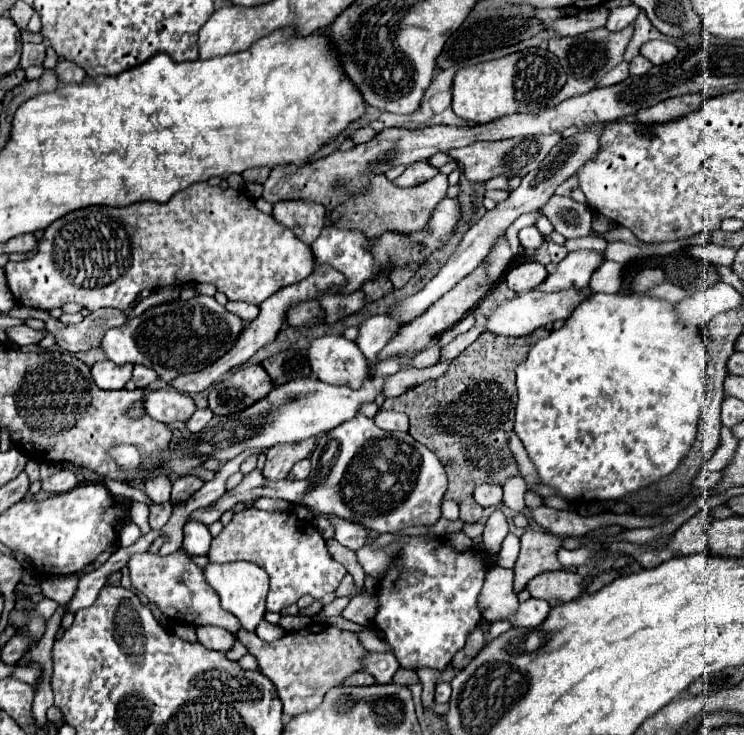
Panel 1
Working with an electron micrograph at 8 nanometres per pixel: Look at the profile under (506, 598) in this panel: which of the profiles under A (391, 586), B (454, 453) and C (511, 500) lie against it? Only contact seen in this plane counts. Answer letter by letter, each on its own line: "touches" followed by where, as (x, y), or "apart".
A: touches (480, 592)
B: apart
C: apart

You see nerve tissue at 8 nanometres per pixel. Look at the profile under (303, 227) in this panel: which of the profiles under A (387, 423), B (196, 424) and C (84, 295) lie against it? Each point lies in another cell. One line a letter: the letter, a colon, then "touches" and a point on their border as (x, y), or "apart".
A: apart
B: apart
C: touches (289, 229)

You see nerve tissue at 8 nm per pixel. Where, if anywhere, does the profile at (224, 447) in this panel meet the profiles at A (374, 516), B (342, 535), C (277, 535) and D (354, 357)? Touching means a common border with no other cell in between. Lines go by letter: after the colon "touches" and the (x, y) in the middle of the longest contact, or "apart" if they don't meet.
A: touches (336, 426)
B: apart
C: apart
D: touches (342, 384)

